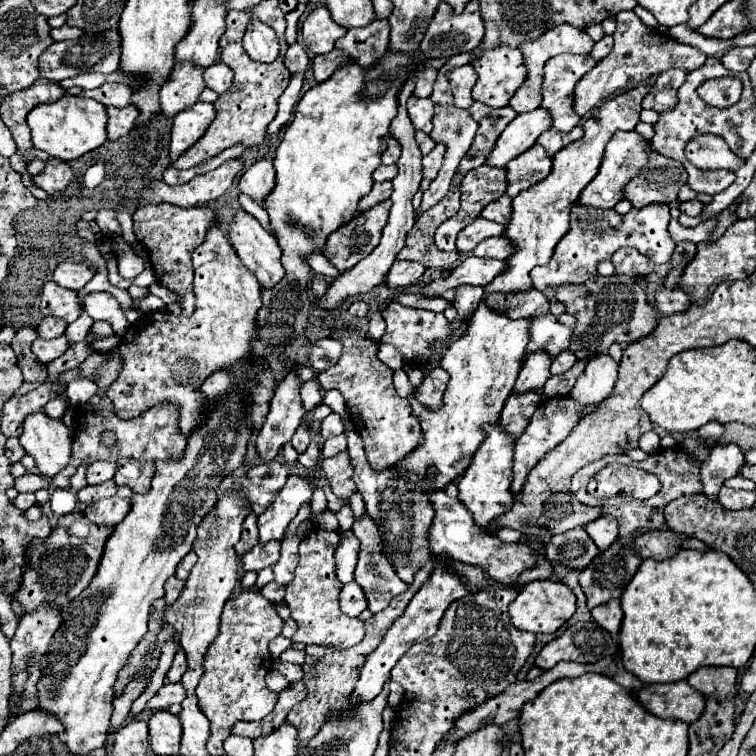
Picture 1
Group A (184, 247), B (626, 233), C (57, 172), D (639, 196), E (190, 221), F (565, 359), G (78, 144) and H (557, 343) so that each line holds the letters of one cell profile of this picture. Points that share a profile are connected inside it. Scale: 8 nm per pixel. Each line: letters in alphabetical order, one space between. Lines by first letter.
A E
B
C
D
F
G
H

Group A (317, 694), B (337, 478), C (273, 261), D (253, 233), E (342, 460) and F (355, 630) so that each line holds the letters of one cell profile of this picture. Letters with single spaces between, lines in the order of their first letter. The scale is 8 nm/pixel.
A
B E
C D
F

